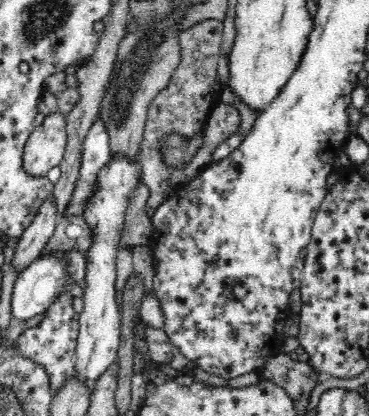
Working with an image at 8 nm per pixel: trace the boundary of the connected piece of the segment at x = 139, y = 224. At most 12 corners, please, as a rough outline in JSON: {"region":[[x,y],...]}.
{"region":[[148,185],[134,190],[119,246],[148,245]]}

